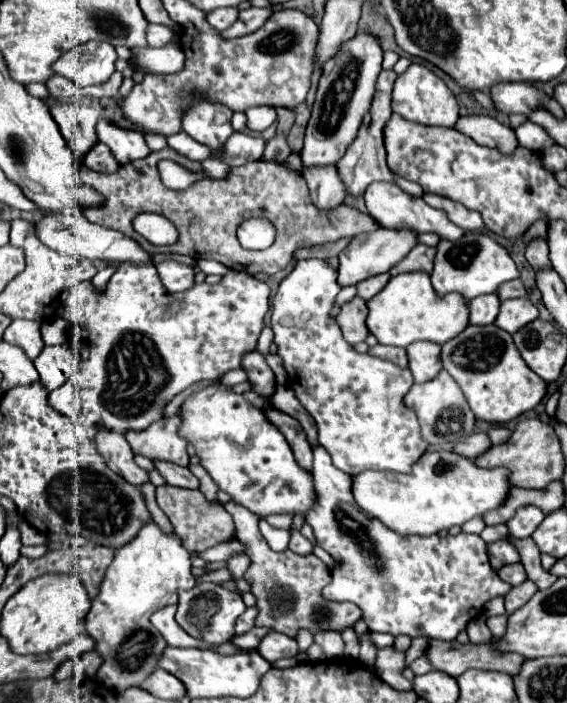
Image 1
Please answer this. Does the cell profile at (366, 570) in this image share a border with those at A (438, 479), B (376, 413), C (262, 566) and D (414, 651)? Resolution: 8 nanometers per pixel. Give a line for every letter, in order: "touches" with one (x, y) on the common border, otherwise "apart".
A: touches (381, 520)
B: touches (332, 461)
C: touches (339, 601)
D: touches (422, 636)

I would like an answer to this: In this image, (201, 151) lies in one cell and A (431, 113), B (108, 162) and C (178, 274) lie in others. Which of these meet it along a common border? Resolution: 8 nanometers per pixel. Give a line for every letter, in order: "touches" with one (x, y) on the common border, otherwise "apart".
A: apart
B: apart
C: apart

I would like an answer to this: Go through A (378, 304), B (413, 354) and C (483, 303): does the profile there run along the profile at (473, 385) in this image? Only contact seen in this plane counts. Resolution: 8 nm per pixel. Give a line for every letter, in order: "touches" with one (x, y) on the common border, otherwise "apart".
A: touches (456, 335)
B: touches (440, 358)
C: touches (481, 325)

